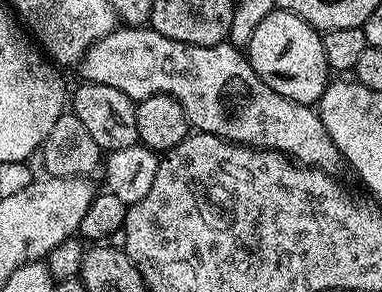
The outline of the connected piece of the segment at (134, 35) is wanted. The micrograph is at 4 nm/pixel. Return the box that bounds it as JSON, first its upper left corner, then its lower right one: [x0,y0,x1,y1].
[77,26,341,172]

